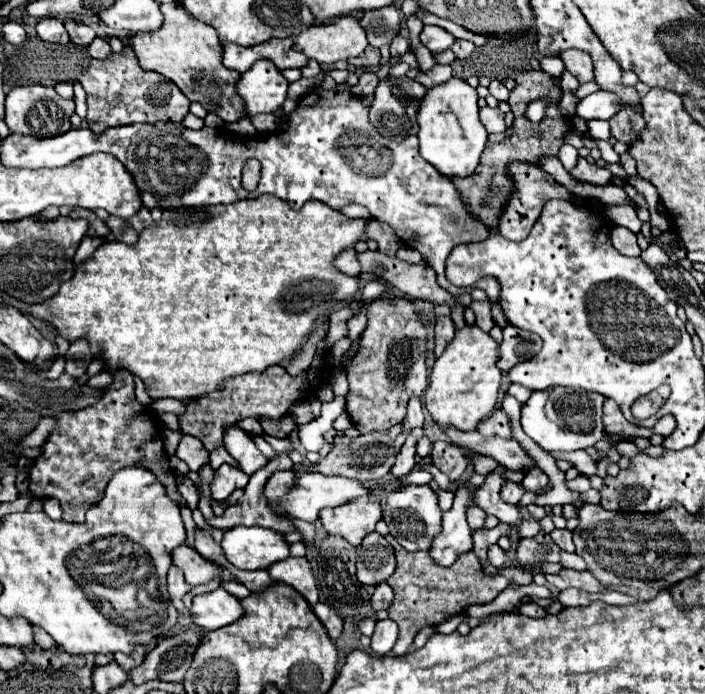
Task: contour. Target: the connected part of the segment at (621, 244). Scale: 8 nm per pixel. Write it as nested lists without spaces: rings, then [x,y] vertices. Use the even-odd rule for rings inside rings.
[[[613,227],[613,229],[615,229],[615,231],[611,231],[613,247],[615,247],[621,255],[639,257],[639,255],[641,255],[641,249],[639,249],[639,245],[637,245],[635,233],[631,233],[631,231],[625,229],[625,227]]]

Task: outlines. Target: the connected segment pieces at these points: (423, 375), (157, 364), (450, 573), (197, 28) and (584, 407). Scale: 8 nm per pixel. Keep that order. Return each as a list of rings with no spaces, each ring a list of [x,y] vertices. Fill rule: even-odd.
[[[381,297],[367,305],[367,327],[359,337],[359,349],[345,365],[349,381],[347,413],[351,417],[353,427],[357,427],[359,433],[387,431],[405,419],[407,401],[413,395],[423,395],[423,391],[429,385],[429,371],[425,363],[427,345],[429,345],[429,325],[419,317],[411,299]]]
[[[259,195],[255,199],[243,199],[235,205],[215,205],[215,207],[181,207],[181,209],[169,209],[163,211],[163,219],[159,223],[153,223],[147,227],[135,245],[125,245],[121,241],[111,241],[103,243],[93,257],[89,257],[69,279],[63,283],[57,295],[53,299],[47,299],[41,303],[29,306],[29,311],[53,325],[67,341],[75,341],[79,337],[85,337],[91,343],[93,355],[103,351],[105,357],[105,367],[109,369],[121,369],[125,367],[127,371],[139,375],[147,387],[147,393],[151,399],[161,399],[161,397],[175,397],[175,399],[193,399],[205,393],[213,393],[219,387],[223,387],[225,379],[251,373],[251,371],[265,371],[269,365],[279,365],[279,363],[289,363],[299,351],[301,345],[307,341],[309,333],[317,329],[327,317],[329,311],[337,305],[345,305],[347,301],[355,299],[357,293],[361,291],[359,287],[359,277],[351,277],[341,273],[335,265],[333,259],[349,249],[355,247],[357,241],[363,241],[365,235],[365,219],[349,219],[341,211],[335,211],[327,207],[325,203],[319,201],[307,201],[303,209],[295,211],[287,207],[281,199],[275,199],[273,195]]]
[[[399,547],[395,549],[395,555],[397,555],[397,569],[387,581],[389,587],[395,591],[395,599],[387,609],[389,619],[393,619],[399,625],[399,637],[393,647],[393,655],[405,655],[413,643],[413,637],[423,627],[427,625],[437,627],[445,619],[461,615],[469,605],[489,603],[509,585],[509,579],[503,573],[499,573],[497,577],[485,575],[473,551],[459,555],[459,559],[449,569],[439,567],[431,559],[429,551],[409,553],[403,547]]]
[[[161,3],[163,11],[163,27],[151,33],[133,33],[127,39],[127,45],[135,51],[139,65],[147,71],[161,73],[163,77],[171,79],[189,101],[201,103],[207,111],[217,113],[223,121],[237,121],[243,115],[243,101],[237,97],[235,81],[239,79],[237,71],[227,69],[221,63],[223,47],[219,43],[217,31],[207,25],[199,23],[189,11],[185,11],[179,3]]]
[[[553,387],[535,391],[529,401],[521,407],[521,425],[523,431],[545,451],[577,451],[593,447],[603,439],[603,421],[601,407],[605,397],[599,393],[569,389],[569,387]]]

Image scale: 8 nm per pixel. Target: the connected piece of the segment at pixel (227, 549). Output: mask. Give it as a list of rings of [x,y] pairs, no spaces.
[[[237,525],[233,529],[227,529],[221,541],[221,547],[229,563],[233,563],[237,569],[247,569],[247,571],[269,569],[269,565],[273,565],[275,561],[289,557],[289,545],[283,541],[283,535],[271,529],[263,529],[263,527]]]

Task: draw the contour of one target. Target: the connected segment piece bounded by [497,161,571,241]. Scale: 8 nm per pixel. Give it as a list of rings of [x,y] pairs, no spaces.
[[[511,161],[507,165],[507,175],[511,177],[513,193],[509,195],[505,207],[501,209],[497,231],[509,241],[523,241],[529,235],[531,227],[535,225],[537,217],[541,215],[543,203],[549,201],[549,199],[567,199],[571,193],[563,185],[559,185],[549,173],[545,173],[543,169],[539,169],[537,165],[531,165],[531,163]]]

